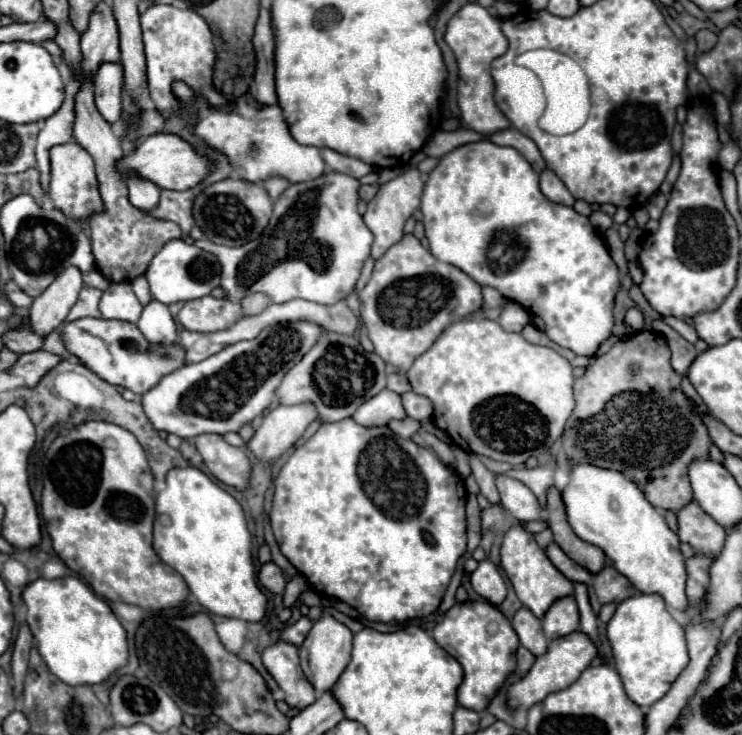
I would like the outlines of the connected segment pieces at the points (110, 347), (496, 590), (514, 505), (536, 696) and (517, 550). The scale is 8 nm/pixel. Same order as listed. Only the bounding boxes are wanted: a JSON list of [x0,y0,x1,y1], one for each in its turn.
[[62,317,186,395],[470,559,506,605],[496,475,540,521],[508,631,598,709],[500,525,574,619]]

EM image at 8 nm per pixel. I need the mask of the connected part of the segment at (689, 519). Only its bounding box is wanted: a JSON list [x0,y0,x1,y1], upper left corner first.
[678,501,726,559]

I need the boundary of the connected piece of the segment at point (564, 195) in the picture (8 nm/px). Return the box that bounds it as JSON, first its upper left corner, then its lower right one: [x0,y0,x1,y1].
[540,169,574,205]

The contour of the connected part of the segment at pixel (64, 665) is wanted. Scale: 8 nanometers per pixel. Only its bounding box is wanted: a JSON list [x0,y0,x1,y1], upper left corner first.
[22,575,128,685]

